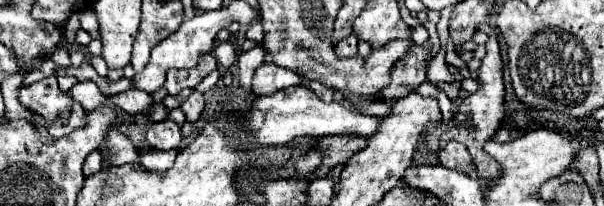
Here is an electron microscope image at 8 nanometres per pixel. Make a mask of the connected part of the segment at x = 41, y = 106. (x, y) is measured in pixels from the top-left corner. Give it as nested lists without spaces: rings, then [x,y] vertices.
[[[44,77],[30,85],[20,85],[18,101],[46,119],[56,119],[60,115],[66,117],[72,105],[70,95],[58,89],[56,77]]]

